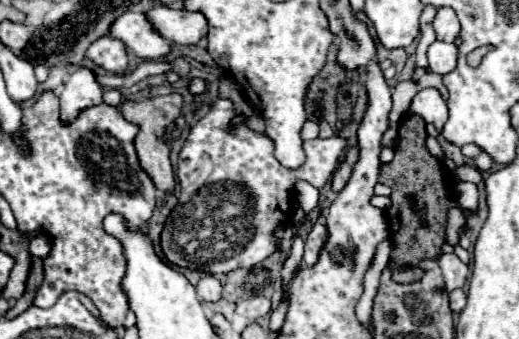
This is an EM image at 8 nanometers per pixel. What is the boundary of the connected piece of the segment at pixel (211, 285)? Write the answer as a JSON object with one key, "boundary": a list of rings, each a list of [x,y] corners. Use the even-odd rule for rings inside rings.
{"boundary":[[[206,275],[206,277],[202,277],[202,279],[198,281],[198,293],[200,293],[200,297],[202,297],[204,301],[210,301],[210,303],[222,299],[220,287],[222,287],[222,285],[220,285],[220,281],[218,281],[214,275]]]}

